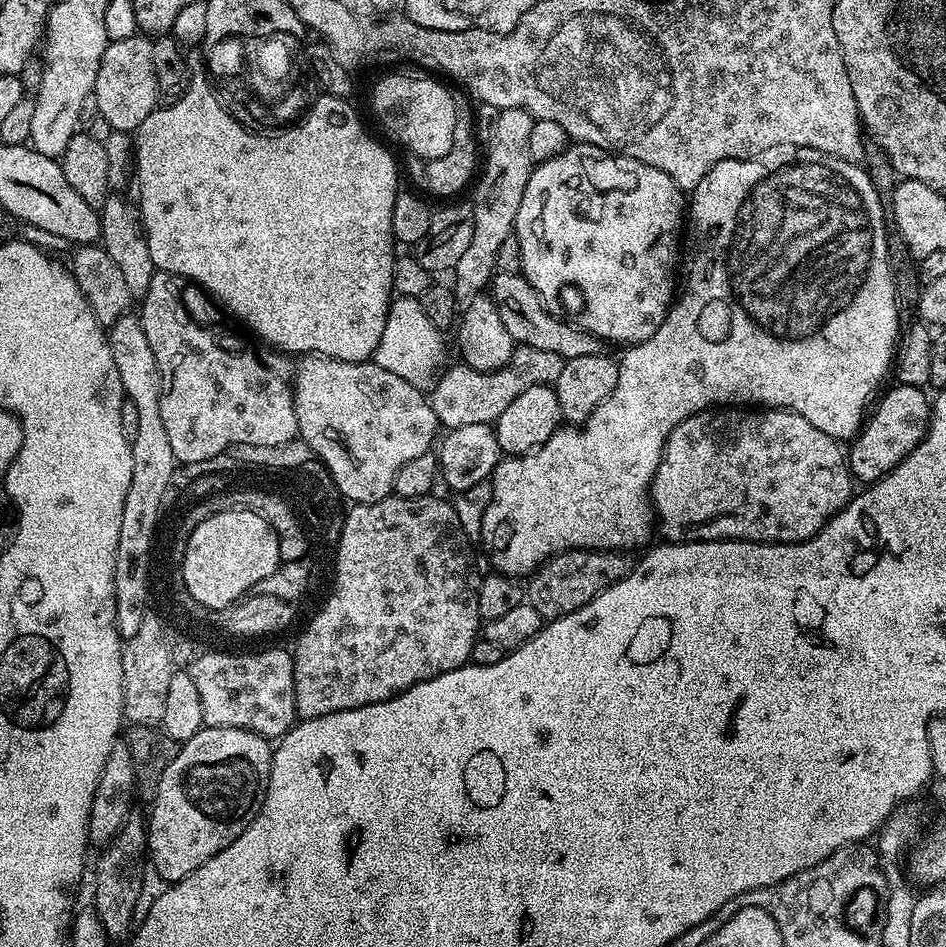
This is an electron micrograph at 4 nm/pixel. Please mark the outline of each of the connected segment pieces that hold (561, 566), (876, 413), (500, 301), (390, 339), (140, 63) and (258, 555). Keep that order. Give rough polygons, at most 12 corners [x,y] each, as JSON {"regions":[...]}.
{"regions":[[[571,548],[526,580],[545,620],[632,573],[624,550]],[[897,383],[846,452],[861,485],[924,441],[930,396]],[[496,272],[490,295],[517,345],[564,360],[605,341],[549,312],[522,274]],[[417,297],[388,306],[374,362],[427,385],[445,333]],[[113,40],[92,92],[113,132],[158,107],[153,41]],[[215,512],[180,570],[201,609],[228,610],[282,561],[266,518]]]}

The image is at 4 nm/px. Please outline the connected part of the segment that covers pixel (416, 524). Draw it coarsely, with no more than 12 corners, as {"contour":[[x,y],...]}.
{"contour":[[436,494],[352,504],[292,652],[296,715],[472,659],[470,537]]}

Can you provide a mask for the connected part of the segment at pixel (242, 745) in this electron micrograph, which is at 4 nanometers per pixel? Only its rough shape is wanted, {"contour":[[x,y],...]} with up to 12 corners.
{"contour":[[245,728],[180,744],[146,820],[151,867],[194,874],[238,834],[186,794],[264,796],[273,745]]}

